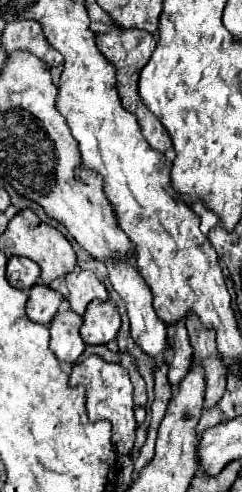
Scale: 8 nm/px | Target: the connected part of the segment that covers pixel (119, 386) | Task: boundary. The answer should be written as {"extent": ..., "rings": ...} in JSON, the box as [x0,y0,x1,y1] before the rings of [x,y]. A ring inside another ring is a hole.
{"extent":[70,354,136,454],"rings":[[[90,354],[86,360],[76,362],[70,372],[70,386],[84,386],[86,388],[86,410],[90,422],[96,420],[110,420],[112,422],[112,444],[118,454],[128,454],[134,446],[134,432],[136,432],[136,418],[134,418],[134,402],[132,392],[134,386],[130,382],[128,370],[120,364],[106,362],[98,354]]]}

